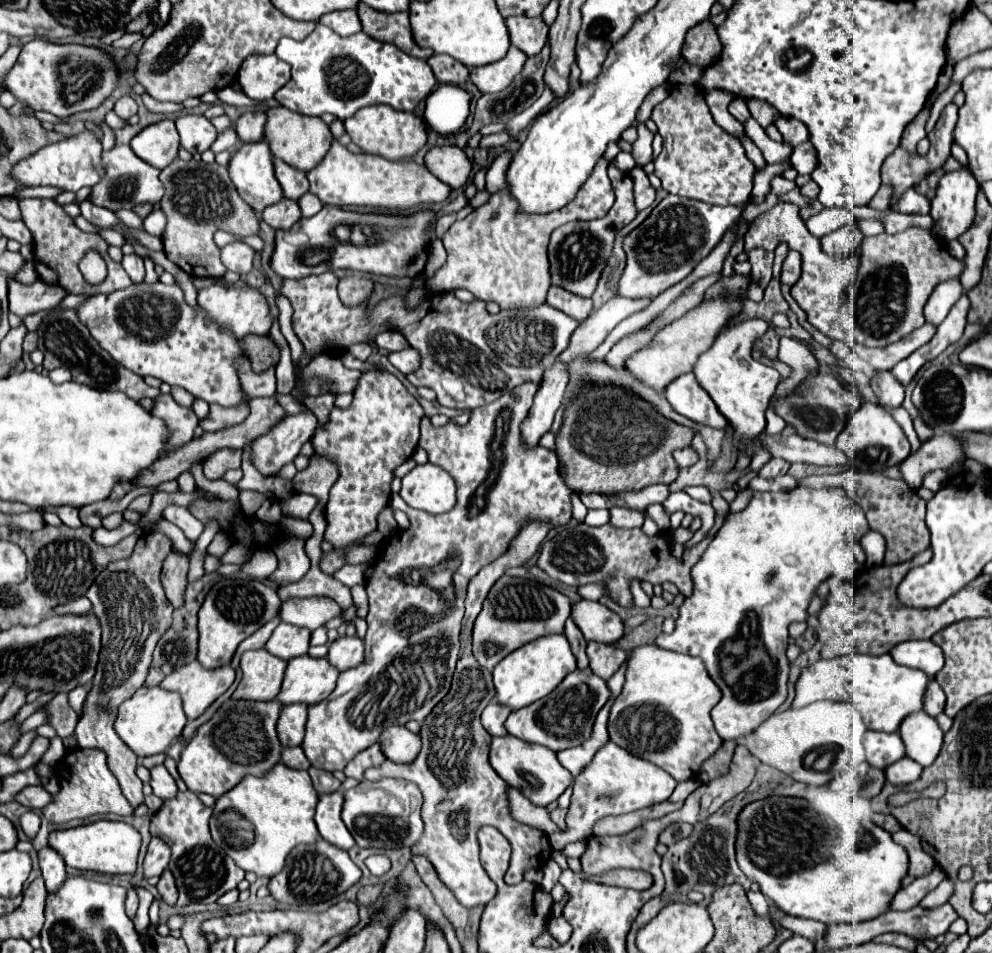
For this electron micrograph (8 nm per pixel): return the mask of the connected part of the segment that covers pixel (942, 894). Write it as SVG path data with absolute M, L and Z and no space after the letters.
M948 878L942 880L942 884L938 888L934 888L930 894L924 896L924 900L920 902L922 908L936 908L936 906L942 906L944 902L948 902L952 894L952 882Z

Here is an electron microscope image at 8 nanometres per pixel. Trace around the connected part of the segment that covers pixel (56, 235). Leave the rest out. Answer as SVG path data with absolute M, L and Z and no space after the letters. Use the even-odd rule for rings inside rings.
M28 198L28 200L18 200L20 210L22 210L22 220L26 222L26 226L30 228L30 232L34 234L34 256L36 256L36 270L40 274L40 278L48 284L60 284L62 288L66 288L70 294L108 294L108 292L116 292L122 288L128 288L132 284L130 276L124 272L120 262L114 262L108 252L106 252L106 242L98 236L98 234L88 234L82 232L80 228L76 228L74 220L62 210L60 204L56 204L54 200L44 200L44 198ZM88 250L96 250L106 266L108 266L108 276L102 284L88 284L78 268L80 260L84 258L84 254Z

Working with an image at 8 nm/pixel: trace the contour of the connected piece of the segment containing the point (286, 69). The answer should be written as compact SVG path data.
M274 54L248 56L240 70L238 82L246 96L254 100L270 100L290 80L290 66Z

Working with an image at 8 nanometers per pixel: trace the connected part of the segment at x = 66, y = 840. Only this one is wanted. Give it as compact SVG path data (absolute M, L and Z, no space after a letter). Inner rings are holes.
M98 820L78 828L54 830L50 832L48 844L64 856L66 866L72 866L76 870L94 870L102 874L134 874L138 868L142 836L134 826L126 822Z

